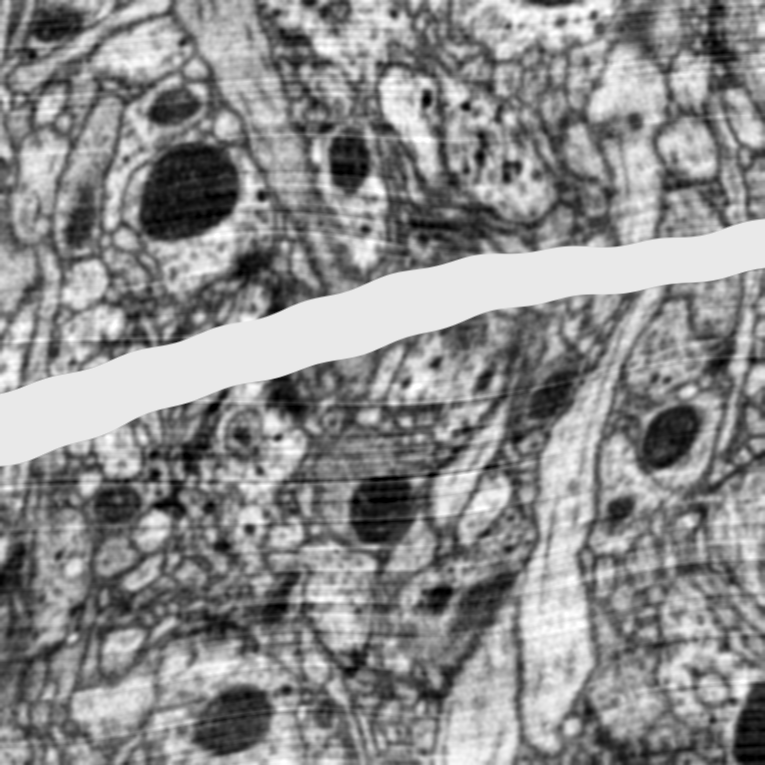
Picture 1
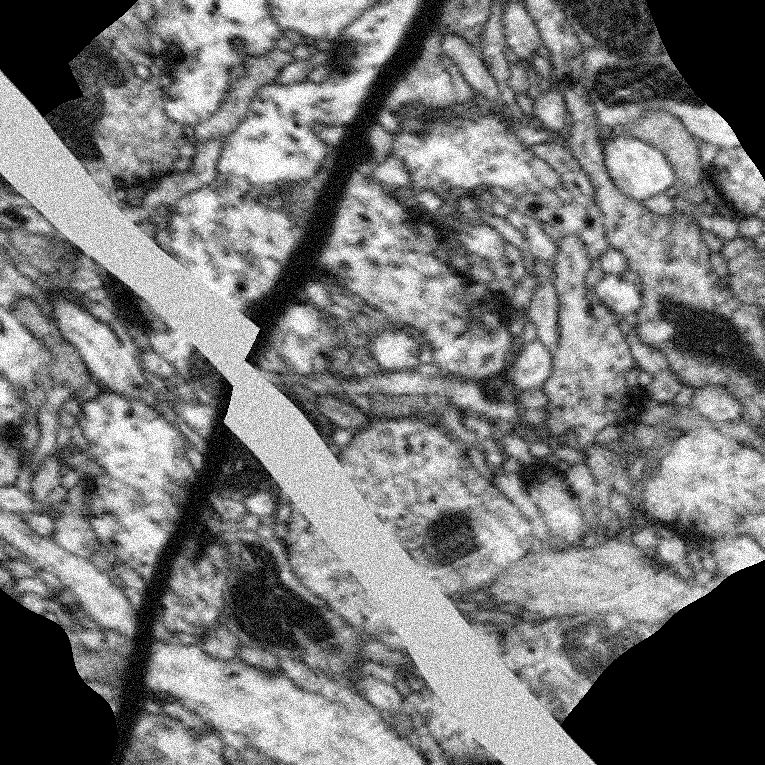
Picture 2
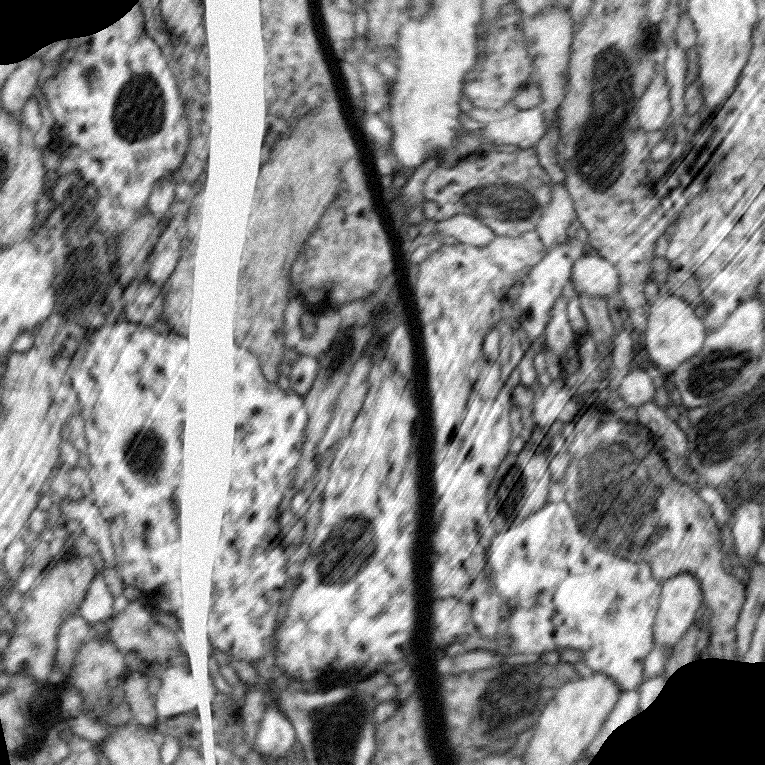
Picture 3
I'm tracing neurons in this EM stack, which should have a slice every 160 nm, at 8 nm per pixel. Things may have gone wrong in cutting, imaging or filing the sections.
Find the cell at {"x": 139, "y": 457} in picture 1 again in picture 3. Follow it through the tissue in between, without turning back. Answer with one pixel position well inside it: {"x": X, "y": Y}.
{"x": 674, "y": 337}

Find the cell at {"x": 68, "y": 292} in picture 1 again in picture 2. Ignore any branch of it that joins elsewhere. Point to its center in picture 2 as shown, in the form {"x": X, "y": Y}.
{"x": 551, "y": 109}

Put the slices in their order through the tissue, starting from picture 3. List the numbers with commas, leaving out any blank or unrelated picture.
3, 2, 1

